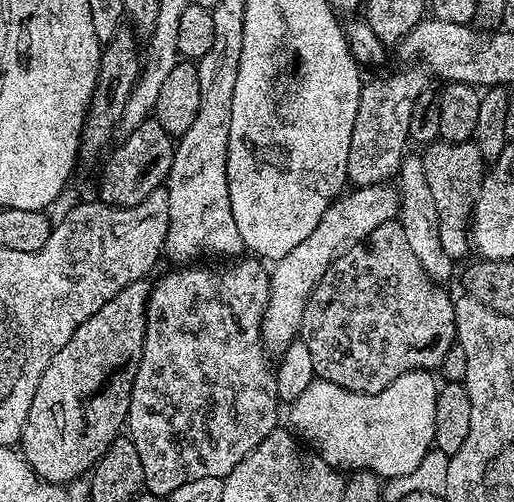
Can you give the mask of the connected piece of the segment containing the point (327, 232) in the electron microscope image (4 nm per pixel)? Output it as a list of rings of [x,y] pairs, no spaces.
[[[384,182],[346,190],[327,209],[327,213],[323,213],[323,218],[312,233],[301,244],[295,245],[287,257],[272,264],[269,271],[269,300],[265,316],[261,318],[261,341],[266,352],[283,352],[298,338],[309,294],[316,289],[317,282],[337,257],[368,240],[380,226],[398,218],[401,197],[398,188],[391,186]]]

